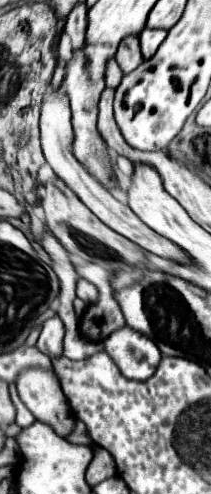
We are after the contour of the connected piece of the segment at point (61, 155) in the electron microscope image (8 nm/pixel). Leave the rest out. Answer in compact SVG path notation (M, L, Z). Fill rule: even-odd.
M60 33L58 37L54 39L54 57L56 57L56 69L54 69L54 77L48 85L48 91L44 95L44 101L42 101L42 115L40 115L40 133L42 133L42 151L44 151L44 157L48 161L48 165L54 169L54 173L66 181L66 185L82 199L82 203L86 203L86 207L98 215L98 219L102 219L110 229L118 231L120 235L128 237L130 241L138 243L140 247L144 247L148 253L154 253L154 255L160 255L160 257L166 257L166 259L172 259L172 261L180 261L180 263L188 263L190 259L186 257L186 251L180 249L178 245L174 245L174 241L170 239L162 239L162 235L158 235L154 229L150 231L150 227L138 219L138 215L126 205L126 203L120 203L116 197L110 195L110 191L98 183L88 171L86 167L82 167L82 163L78 163L78 159L74 157L72 153L72 141L74 141L74 131L72 131L72 113L70 113L70 105L68 105L68 99L66 95L62 93L62 79L64 79L64 71L66 71L66 61L60 59L58 55L58 43L60 43Z

